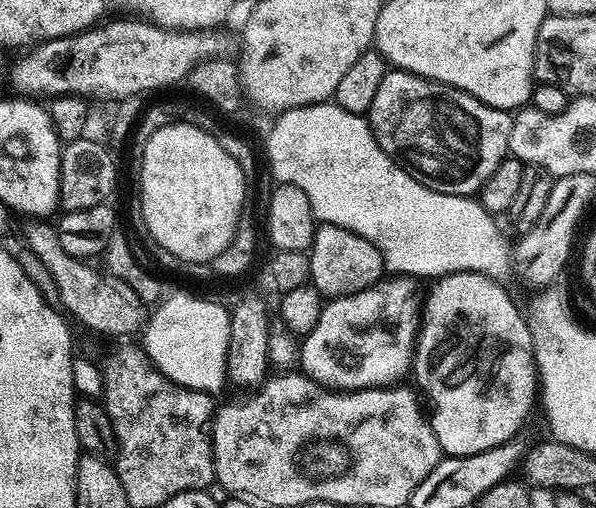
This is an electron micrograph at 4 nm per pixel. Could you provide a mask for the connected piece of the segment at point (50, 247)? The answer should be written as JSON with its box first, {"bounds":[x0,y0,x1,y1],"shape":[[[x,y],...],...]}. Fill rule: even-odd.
{"bounds":[27,220,145,335],"shape":[[[43,220],[31,224],[27,230],[27,246],[35,253],[36,260],[51,273],[55,290],[59,293],[58,305],[67,306],[66,313],[72,319],[75,317],[81,325],[88,326],[99,334],[138,335],[145,322],[145,310],[138,296],[107,274],[95,271],[86,261],[77,260],[65,253],[59,243],[56,227],[46,226],[47,224]]]}

